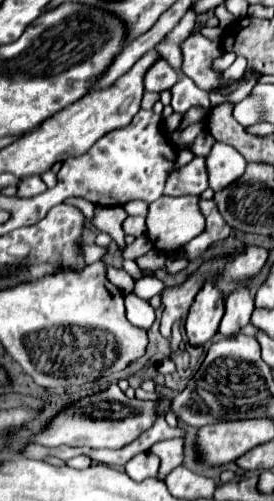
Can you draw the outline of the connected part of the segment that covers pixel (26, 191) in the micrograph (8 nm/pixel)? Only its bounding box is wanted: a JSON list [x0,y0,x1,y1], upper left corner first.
[17,176,47,198]

